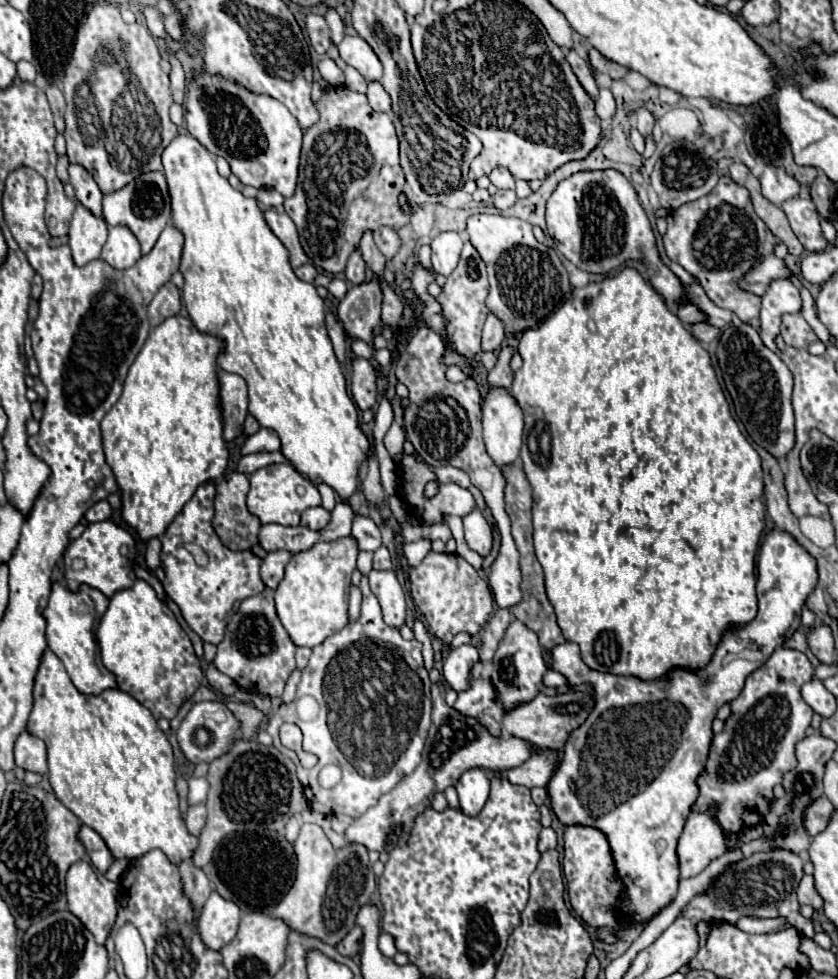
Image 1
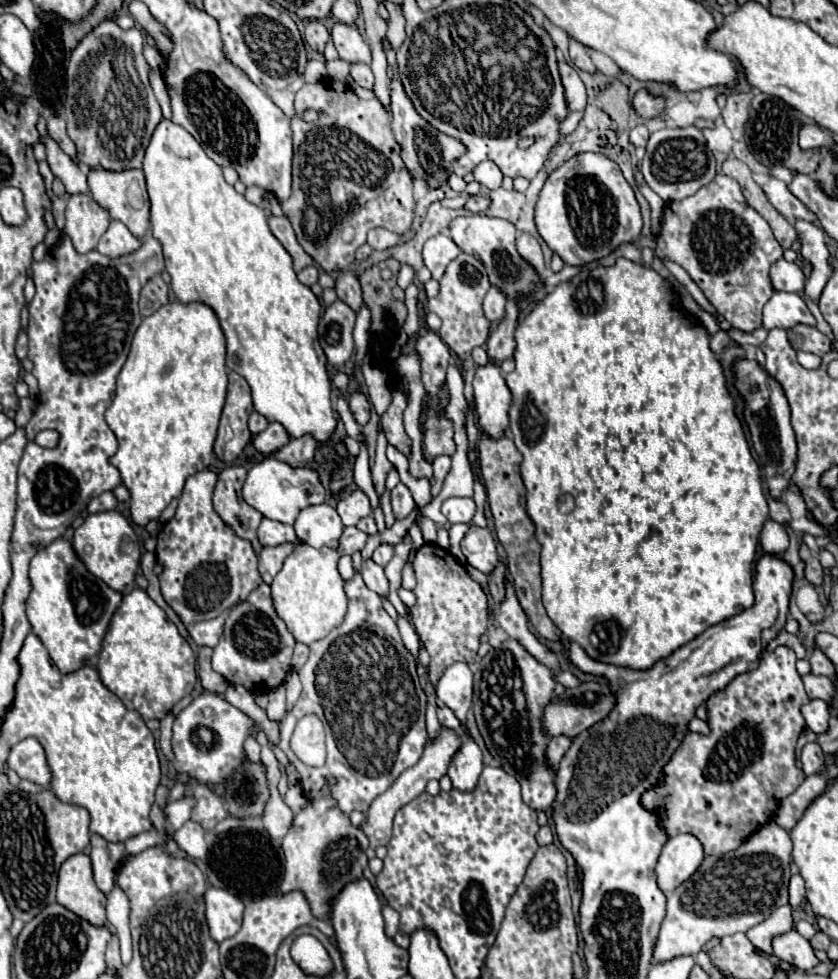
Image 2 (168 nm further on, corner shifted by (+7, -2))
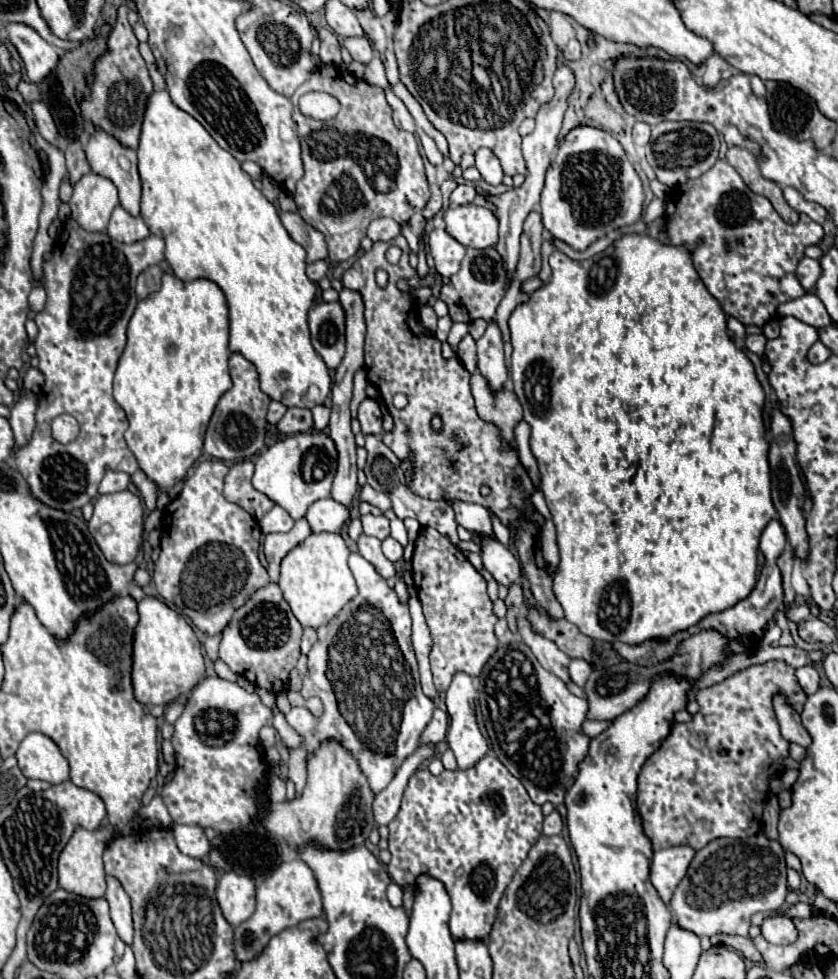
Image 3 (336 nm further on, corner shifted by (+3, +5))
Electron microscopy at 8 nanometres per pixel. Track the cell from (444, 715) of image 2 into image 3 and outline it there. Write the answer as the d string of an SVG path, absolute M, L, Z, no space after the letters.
M436 708L434 716L432 716L432 722L426 726L426 730L422 734L422 744L426 744L426 742L434 742L434 744L444 742L446 730L448 730L448 722L450 722L448 720L448 712Z

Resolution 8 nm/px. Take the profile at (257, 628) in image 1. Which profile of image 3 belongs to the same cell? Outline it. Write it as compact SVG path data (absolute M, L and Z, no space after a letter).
M278 584L254 592L254 596L234 612L230 624L222 632L220 660L224 660L232 672L246 676L254 686L266 688L276 694L288 684L288 674L300 658L302 626L290 612L290 606L282 598Z

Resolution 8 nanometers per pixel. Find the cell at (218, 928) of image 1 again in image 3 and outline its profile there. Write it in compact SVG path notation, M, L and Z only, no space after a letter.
M224 872L216 886L216 898L230 926L238 926L254 912L254 880L234 872Z

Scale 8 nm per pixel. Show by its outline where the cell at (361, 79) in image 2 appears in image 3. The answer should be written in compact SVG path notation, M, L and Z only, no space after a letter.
M364 36L362 38L344 38L342 46L352 54L352 58L356 62L362 62L362 64L370 64L370 60L374 56L372 46L370 46L370 42Z

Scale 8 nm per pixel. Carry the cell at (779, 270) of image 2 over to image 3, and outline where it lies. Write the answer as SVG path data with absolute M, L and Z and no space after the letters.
M802 258L800 264L796 266L796 276L806 292L810 292L810 288L814 290L814 284L820 276L820 262L812 260L812 258Z

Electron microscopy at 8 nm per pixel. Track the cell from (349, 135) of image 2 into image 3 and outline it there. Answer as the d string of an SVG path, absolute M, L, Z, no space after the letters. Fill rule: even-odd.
M320 66L314 70L292 96L296 132L302 144L304 176L294 192L298 214L324 234L328 244L330 262L338 264L354 256L360 248L360 240L366 236L366 228L374 218L388 216L398 224L406 224L416 212L424 210L430 188L424 174L424 164L418 154L418 140L414 134L398 130L392 122L392 110L386 104L384 90L358 80L354 74L334 68ZM322 90L338 98L340 112L334 120L320 122L306 118L298 110L298 98L306 92ZM374 176L388 176L388 192L378 192ZM324 222L358 222L356 228L336 234Z

